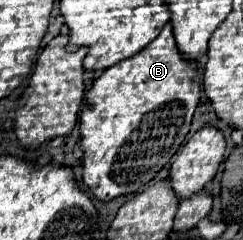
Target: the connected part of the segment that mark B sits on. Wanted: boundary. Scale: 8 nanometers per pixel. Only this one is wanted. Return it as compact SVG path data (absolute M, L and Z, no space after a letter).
M169 23L163 27L159 37L153 39L139 55L103 71L103 75L97 77L93 87L87 91L85 105L79 117L79 145L85 153L83 183L89 187L89 191L103 203L109 203L121 195L139 193L181 149L189 133L195 107L199 105L199 97L201 83L195 65L183 59L183 55L179 53Z

